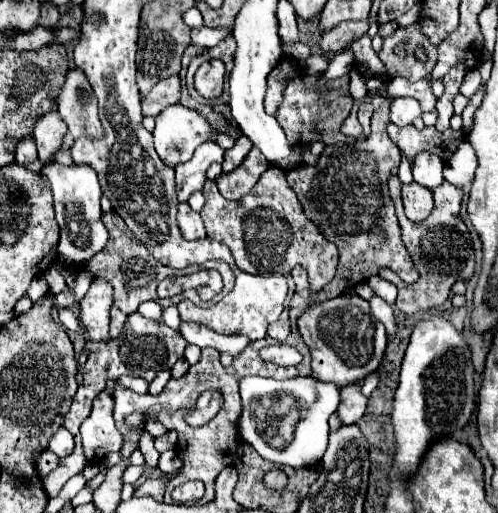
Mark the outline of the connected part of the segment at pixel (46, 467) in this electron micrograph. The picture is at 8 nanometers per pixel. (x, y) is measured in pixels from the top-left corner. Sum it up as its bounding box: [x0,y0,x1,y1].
[37,451,59,475]

